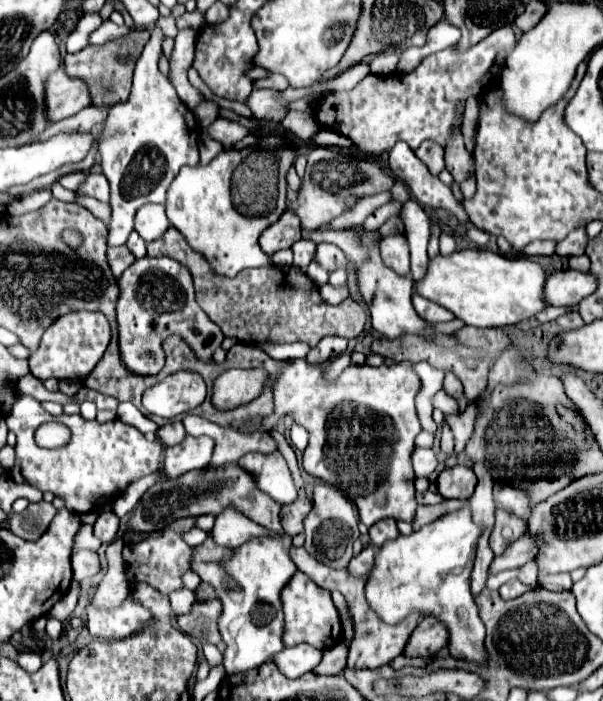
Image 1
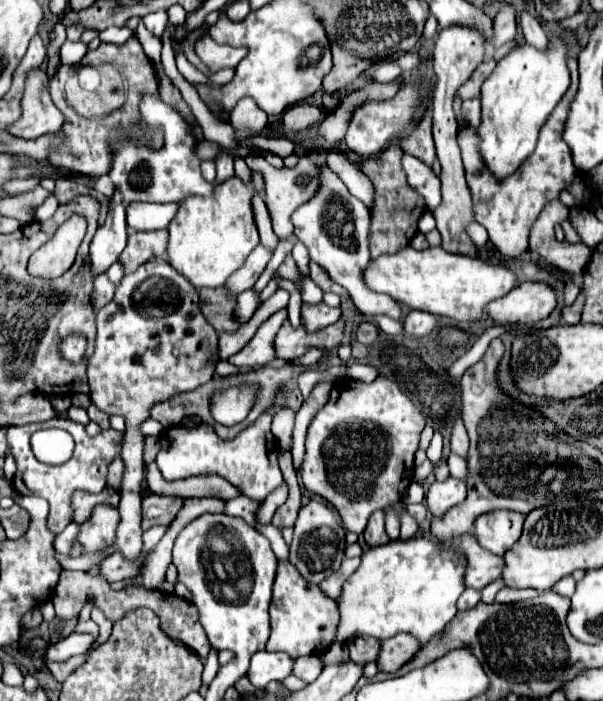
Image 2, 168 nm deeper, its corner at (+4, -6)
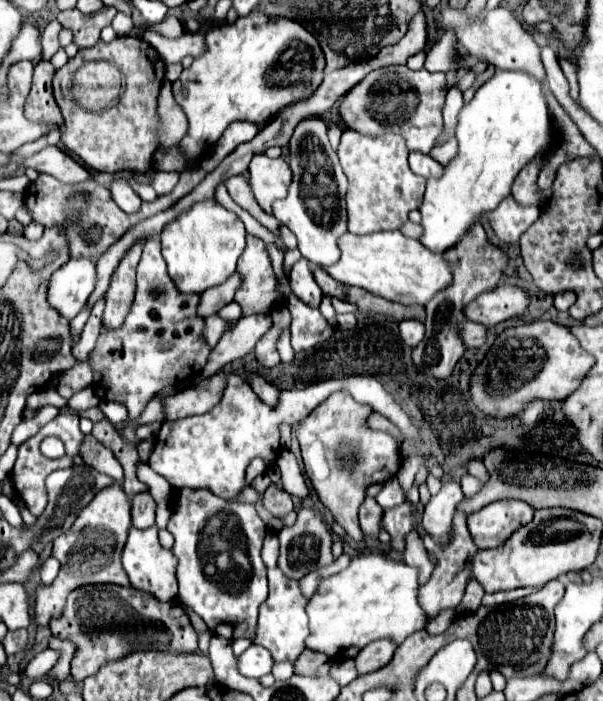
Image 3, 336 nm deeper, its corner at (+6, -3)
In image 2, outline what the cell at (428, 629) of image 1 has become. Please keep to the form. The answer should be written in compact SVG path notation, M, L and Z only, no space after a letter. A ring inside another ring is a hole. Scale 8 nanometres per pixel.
M400 633L392 639L386 639L382 643L382 651L378 655L378 669L386 673L396 673L404 663L412 661L416 651L420 651L420 641L416 637Z

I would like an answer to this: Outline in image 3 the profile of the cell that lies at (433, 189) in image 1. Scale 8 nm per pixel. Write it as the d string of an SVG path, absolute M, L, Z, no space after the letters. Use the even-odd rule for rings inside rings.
M410 152L410 168L412 172L424 178L438 178L442 174L442 166L434 162L430 154L422 154L422 152Z

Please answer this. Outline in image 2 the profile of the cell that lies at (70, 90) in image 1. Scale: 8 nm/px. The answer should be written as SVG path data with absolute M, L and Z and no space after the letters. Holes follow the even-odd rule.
M32 71L26 79L26 91L22 97L22 117L8 129L8 133L20 139L38 139L60 131L62 125L64 115L50 99L46 71Z

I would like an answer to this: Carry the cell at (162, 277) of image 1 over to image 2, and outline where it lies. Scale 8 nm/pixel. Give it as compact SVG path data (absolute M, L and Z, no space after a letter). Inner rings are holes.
M154 257L134 273L122 277L112 301L98 311L96 325L96 349L88 365L90 399L100 411L126 417L128 429L122 447L126 473L118 505L120 525L116 531L116 549L126 561L136 563L142 553L140 487L144 479L142 435L138 425L150 417L148 411L156 401L166 401L180 391L196 389L214 377L216 363L220 361L218 333L200 313L198 293L192 283L182 279L162 257Z

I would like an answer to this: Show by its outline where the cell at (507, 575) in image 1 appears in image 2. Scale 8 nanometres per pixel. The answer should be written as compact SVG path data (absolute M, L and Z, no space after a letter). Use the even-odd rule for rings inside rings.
M466 589L462 593L462 597L458 599L458 609L462 611L462 609L468 609L468 607L474 607L474 603L478 603L478 601L480 601L480 591Z

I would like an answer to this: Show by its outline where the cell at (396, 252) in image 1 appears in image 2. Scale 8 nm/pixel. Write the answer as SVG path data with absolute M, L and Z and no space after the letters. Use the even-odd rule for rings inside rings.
M396 145L386 147L384 151L380 151L380 155L374 155L372 159L364 159L360 169L362 173L368 175L368 179L374 183L374 205L372 205L372 237L370 237L370 253L372 259L378 259L380 255L394 255L396 251L408 247L410 239L416 235L418 227L418 219L424 213L424 203L422 199L408 187L404 173L402 173L402 165L400 165L400 157L404 155L404 151Z

